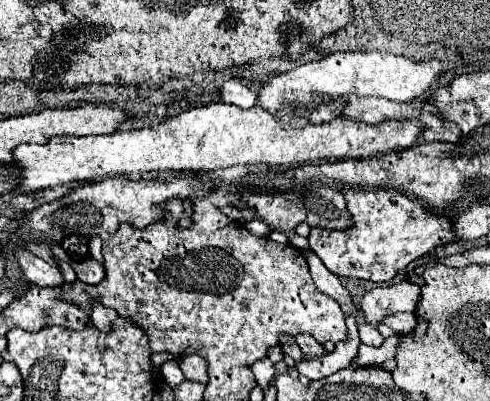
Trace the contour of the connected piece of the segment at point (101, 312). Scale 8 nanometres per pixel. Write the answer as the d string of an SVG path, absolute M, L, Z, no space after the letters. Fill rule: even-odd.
M94 305L94 311L92 311L92 323L96 329L100 331L112 331L112 321L116 319L118 315L112 311L112 309L106 309L102 305Z

